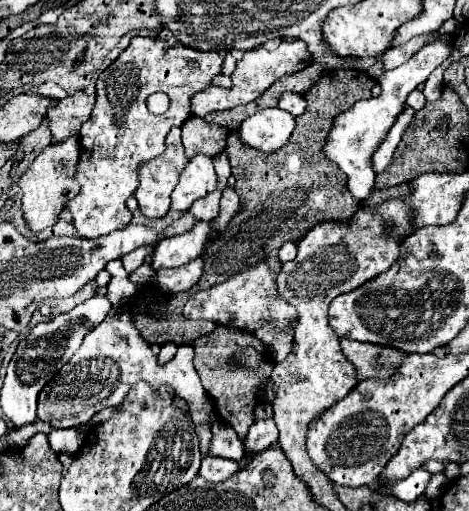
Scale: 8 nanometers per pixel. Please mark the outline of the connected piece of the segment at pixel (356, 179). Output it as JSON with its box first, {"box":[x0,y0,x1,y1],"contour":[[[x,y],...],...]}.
{"box":[324,40,453,201],"contour":[[[448,40],[424,45],[406,63],[382,74],[378,80],[381,87],[379,97],[371,97],[356,102],[348,111],[340,113],[340,117],[336,117],[336,121],[332,123],[332,129],[330,129],[326,143],[324,143],[324,155],[348,175],[348,189],[356,199],[364,201],[374,191],[376,173],[370,167],[370,157],[372,157],[374,149],[378,147],[378,143],[388,133],[388,129],[392,127],[392,123],[396,121],[398,113],[402,111],[402,105],[404,105],[408,93],[414,91],[420,83],[424,83],[428,79],[428,75],[438,65],[442,65],[442,61],[450,55],[453,47],[453,42],[449,41],[448,43]]]}

